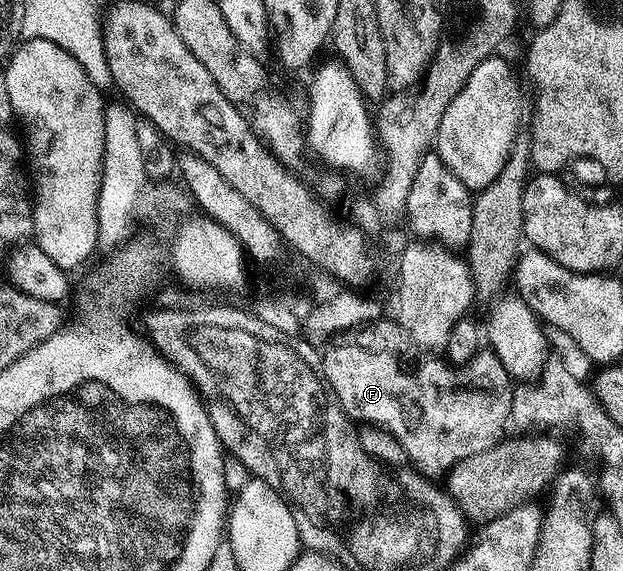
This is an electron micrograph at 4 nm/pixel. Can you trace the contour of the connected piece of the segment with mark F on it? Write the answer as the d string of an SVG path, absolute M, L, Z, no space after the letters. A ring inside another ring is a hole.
M380 317L372 323L362 323L361 326L352 327L348 331L341 331L334 334L332 338L324 344L323 350L319 355L319 371L323 376L332 396L336 399L342 411L354 421L362 421L364 424L373 424L379 428L384 428L394 435L397 441L406 451L408 462L414 468L420 470L421 474L426 477L444 476L453 470L454 465L459 461L463 461L467 457L471 457L475 453L483 453L487 449L491 449L496 443L500 443L506 438L507 431L505 426L510 426L511 416L513 414L513 393L515 390L514 380L510 379L507 369L503 369L503 361L499 361L499 357L492 349L482 349L478 351L475 357L471 357L471 361L460 365L450 365L448 362L441 363L421 363L414 371L404 371L403 368L397 367L397 335L399 336L399 328L392 318Z

